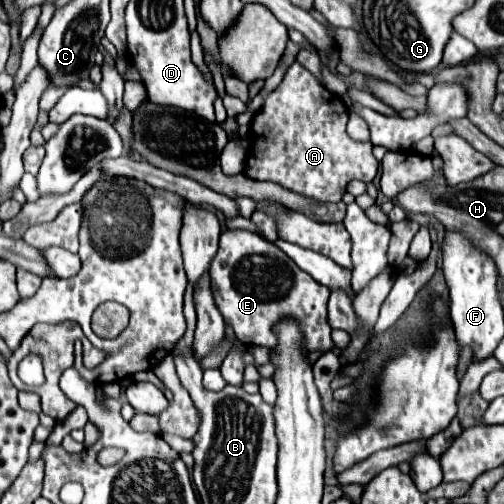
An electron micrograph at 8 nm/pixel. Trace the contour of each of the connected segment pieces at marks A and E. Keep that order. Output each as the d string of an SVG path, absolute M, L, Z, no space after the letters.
M293 63L279 87L265 97L263 107L253 117L251 135L255 137L251 137L251 151L247 157L245 175L261 181L275 181L315 201L341 201L347 185L353 179L371 183L379 169L379 161L373 157L373 145L369 141L355 141L347 135L347 115L347 107L343 107L343 99L339 99L339 95L327 91L305 67Z
M227 229L221 233L219 251L215 263L211 263L211 291L223 319L245 345L275 349L279 339L273 329L283 319L291 317L299 323L303 351L329 351L333 347L331 327L327 323L329 289L295 267L279 247L253 231Z

